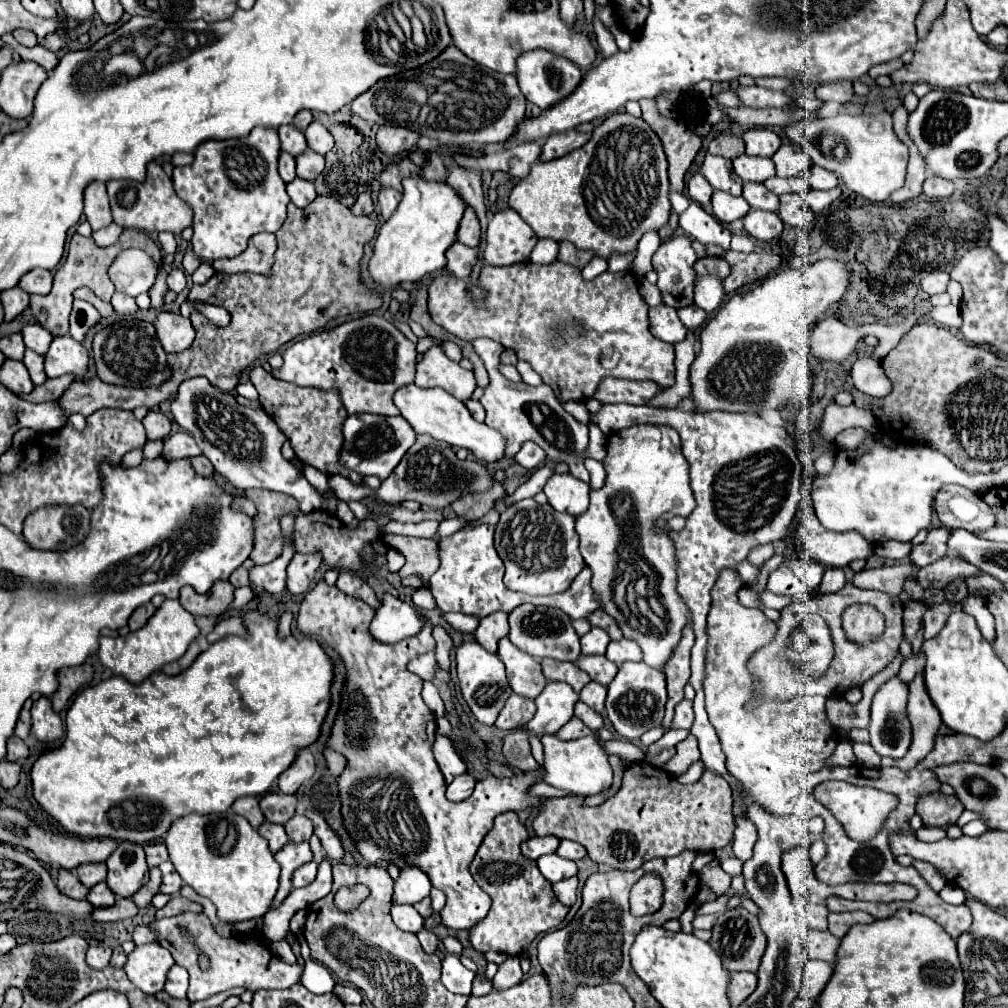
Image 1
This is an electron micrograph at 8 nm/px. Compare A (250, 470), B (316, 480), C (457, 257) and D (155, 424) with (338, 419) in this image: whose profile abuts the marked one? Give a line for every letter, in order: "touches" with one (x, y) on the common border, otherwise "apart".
A: touches (275, 423)
B: touches (317, 469)
C: apart
D: apart

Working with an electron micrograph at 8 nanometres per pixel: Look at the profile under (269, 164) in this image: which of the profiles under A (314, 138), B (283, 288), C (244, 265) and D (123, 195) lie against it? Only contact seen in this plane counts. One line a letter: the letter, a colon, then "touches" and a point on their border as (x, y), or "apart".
A: apart
B: touches (285, 218)
C: touches (245, 248)
D: touches (183, 200)

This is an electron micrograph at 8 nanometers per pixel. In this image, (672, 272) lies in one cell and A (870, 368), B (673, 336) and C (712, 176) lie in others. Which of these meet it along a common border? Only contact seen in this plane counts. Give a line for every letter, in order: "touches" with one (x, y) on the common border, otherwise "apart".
A: apart
B: touches (670, 306)
C: apart

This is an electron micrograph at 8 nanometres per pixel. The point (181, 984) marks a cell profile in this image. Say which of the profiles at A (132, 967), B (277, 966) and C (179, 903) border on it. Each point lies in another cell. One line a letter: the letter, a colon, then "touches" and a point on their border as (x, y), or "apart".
A: touches (167, 974)
B: touches (188, 974)
C: apart

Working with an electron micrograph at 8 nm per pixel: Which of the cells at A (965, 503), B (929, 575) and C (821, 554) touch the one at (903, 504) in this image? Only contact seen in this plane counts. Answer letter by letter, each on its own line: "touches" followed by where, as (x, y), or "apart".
A: touches (947, 484)
B: apart
C: touches (832, 529)

